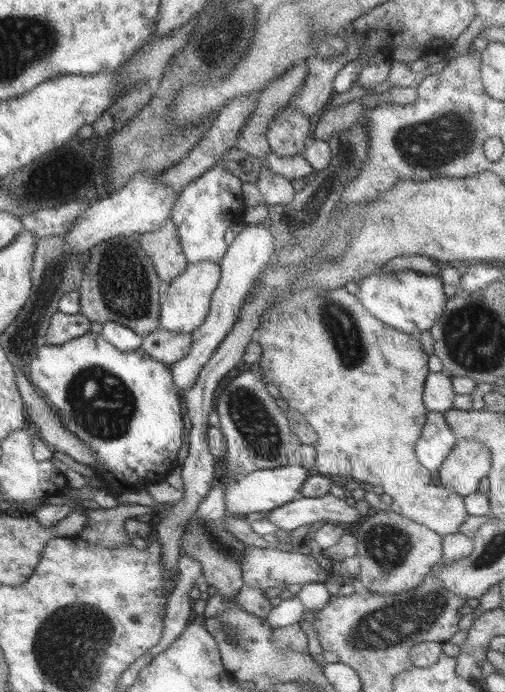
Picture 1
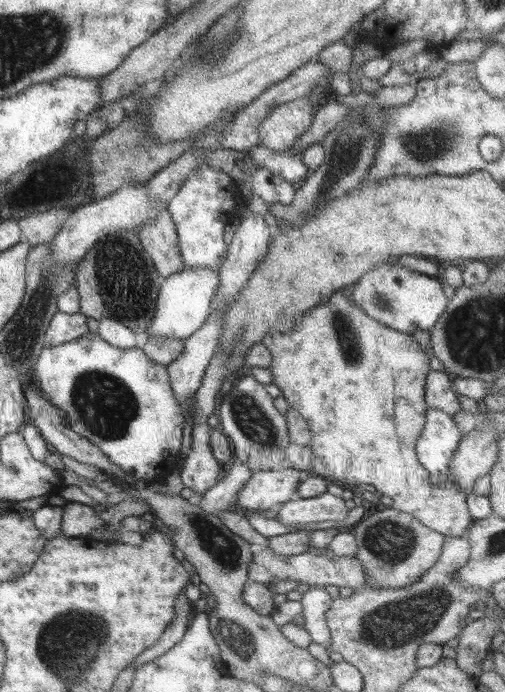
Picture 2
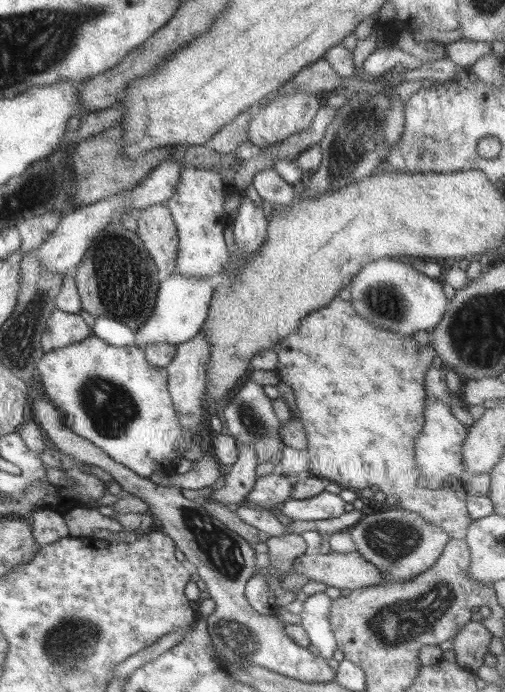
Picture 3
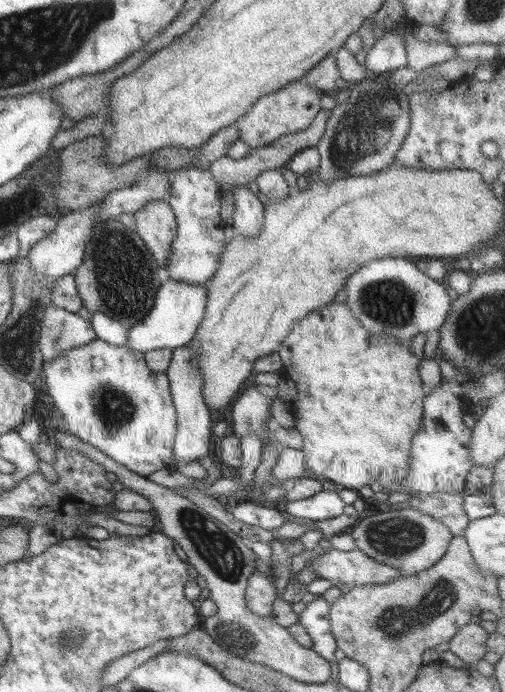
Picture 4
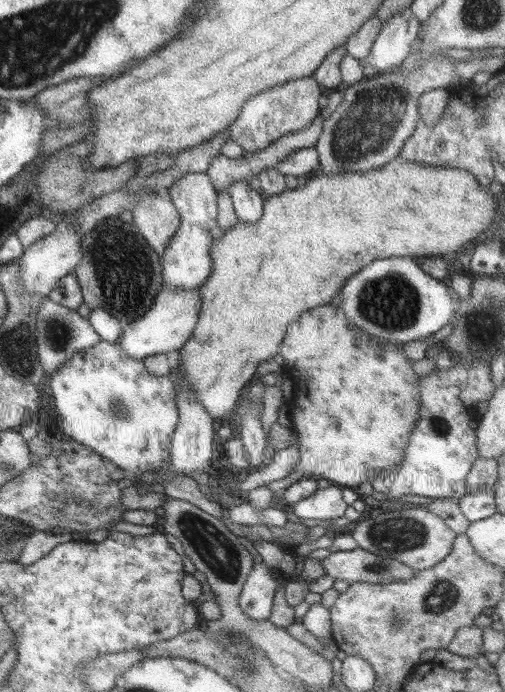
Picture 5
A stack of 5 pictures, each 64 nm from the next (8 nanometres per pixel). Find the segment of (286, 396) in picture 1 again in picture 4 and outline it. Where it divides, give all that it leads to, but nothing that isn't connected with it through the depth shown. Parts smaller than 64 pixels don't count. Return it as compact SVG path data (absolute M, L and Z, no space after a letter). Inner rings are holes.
M333 300L330 304L324 305L316 311L312 311L310 314L301 318L298 323L292 326L292 330L288 334L288 337L282 342L279 347L278 354L282 360L281 375L285 375L294 380L296 388L298 388L298 394L300 394L300 406L294 408L295 428L300 431L300 434L304 437L303 447L301 448L305 454L305 465L308 472L312 472L316 476L322 476L326 478L326 481L334 482L339 488L350 488L350 490L357 491L362 486L368 486L372 483L379 482L384 488L387 488L387 492L405 492L411 494L411 498L408 501L408 506L414 510L419 510L422 514L427 514L432 518L435 518L438 522L447 526L454 537L464 536L466 527L471 521L468 518L466 512L463 509L463 495L464 493L452 494L449 492L441 493L421 493L418 491L408 490L403 487L403 481L408 475L408 466L411 461L411 444L412 437L418 432L423 417L423 400L427 395L428 389L423 386L421 376L419 375L419 366L423 362L424 358L432 358L432 350L430 346L426 346L426 356L418 358L412 352L411 341L400 340L400 338L390 338L390 336L380 336L380 334L372 334L368 332L364 326L358 322L358 319L354 316L349 306L342 301Z

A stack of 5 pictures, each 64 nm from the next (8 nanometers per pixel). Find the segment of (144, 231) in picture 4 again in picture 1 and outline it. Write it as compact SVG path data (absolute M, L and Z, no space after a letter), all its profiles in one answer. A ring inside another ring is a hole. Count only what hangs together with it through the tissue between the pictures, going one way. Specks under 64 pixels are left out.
M168 218L160 229L144 233L144 236L140 238L140 244L146 256L152 260L160 283L171 283L176 277L186 272L188 262L172 218Z

